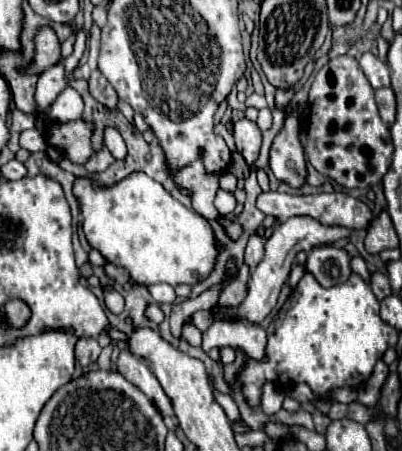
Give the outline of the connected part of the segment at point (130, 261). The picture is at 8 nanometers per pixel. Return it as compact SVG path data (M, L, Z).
M144 172L130 174L122 182L108 186L108 188L98 188L92 180L78 178L74 182L74 194L80 200L80 210L84 216L82 228L84 228L88 242L92 244L92 248L100 250L102 256L110 264L126 268L130 272L132 280L146 284L146 286L158 284L158 282L166 282L170 286L178 286L178 284L194 286L214 270L214 262L216 262L218 254L222 252L222 246L220 246L218 238L214 236L210 222L204 216L200 216L194 210L180 204L176 198L172 198L162 188L162 184L158 184Z

